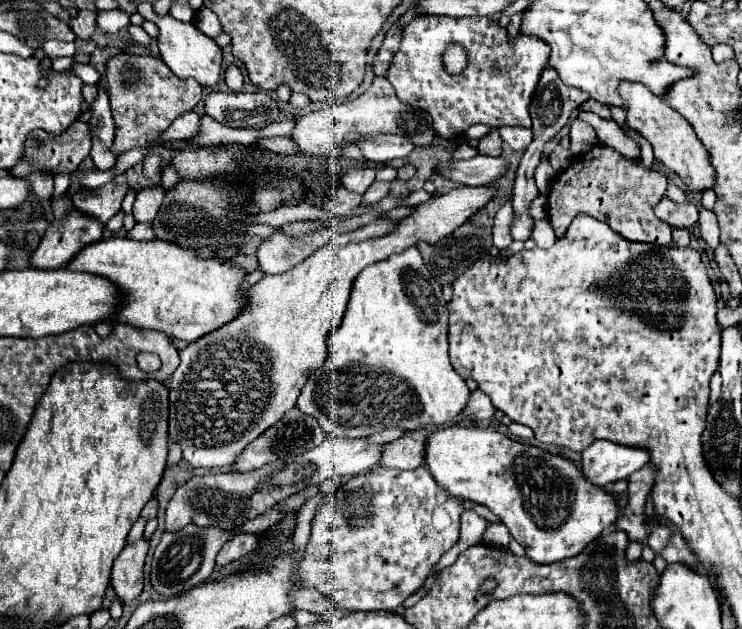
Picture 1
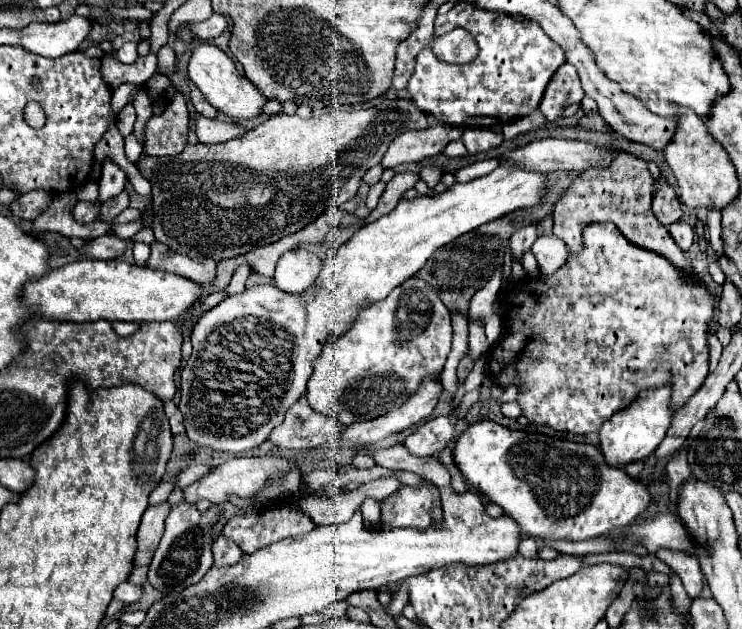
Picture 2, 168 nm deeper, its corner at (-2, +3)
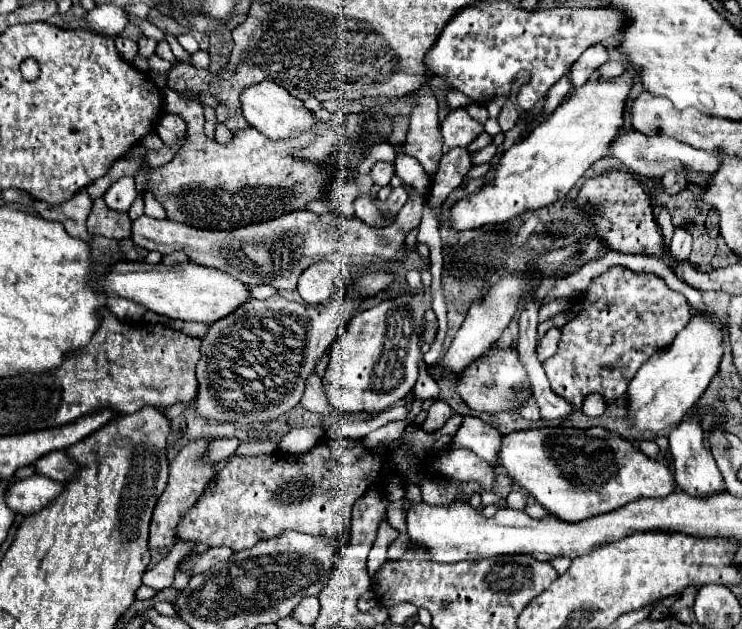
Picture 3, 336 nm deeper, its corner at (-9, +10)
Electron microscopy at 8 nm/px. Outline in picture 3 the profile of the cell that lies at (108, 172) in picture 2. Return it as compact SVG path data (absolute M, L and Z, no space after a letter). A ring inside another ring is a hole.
M125 176L121 180L117 180L103 196L103 200L107 202L109 208L113 210L123 210L127 212L129 206L133 204L137 192L135 192L135 182L133 182L133 176Z

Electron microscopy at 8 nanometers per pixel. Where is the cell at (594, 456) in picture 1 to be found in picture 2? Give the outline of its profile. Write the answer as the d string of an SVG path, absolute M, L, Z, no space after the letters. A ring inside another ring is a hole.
M656 387L640 391L630 407L624 407L622 411L614 413L612 419L608 419L600 429L600 449L610 465L626 465L640 459L646 459L650 453L656 451L660 441L664 439L670 423L672 423L672 409L670 409L670 393L672 387Z

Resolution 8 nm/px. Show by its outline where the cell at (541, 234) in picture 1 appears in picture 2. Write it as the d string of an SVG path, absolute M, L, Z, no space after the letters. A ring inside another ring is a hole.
M556 235L540 237L534 243L532 253L536 255L540 271L544 271L544 275L550 275L550 273L558 271L558 267L564 267L566 261L570 259L570 251L562 243L562 239L558 239Z

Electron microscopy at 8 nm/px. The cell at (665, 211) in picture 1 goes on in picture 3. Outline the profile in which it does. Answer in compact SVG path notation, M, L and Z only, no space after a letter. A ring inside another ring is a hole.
M667 172L663 178L661 178L661 188L665 194L669 196L677 196L687 184L687 176L685 172Z

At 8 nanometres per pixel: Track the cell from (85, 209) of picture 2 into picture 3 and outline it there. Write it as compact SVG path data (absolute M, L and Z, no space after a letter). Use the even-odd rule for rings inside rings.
M79 190L73 198L61 202L61 204L37 202L37 204L33 204L33 208L39 212L41 218L61 222L65 226L67 234L87 240L89 232L85 230L85 220L91 212L91 204L93 204L93 200L89 198L87 190Z

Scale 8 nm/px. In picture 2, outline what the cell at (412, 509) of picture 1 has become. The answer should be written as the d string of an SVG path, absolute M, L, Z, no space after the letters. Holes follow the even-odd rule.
M436 485L400 487L382 501L382 529L416 527L426 529L442 519L442 503Z

